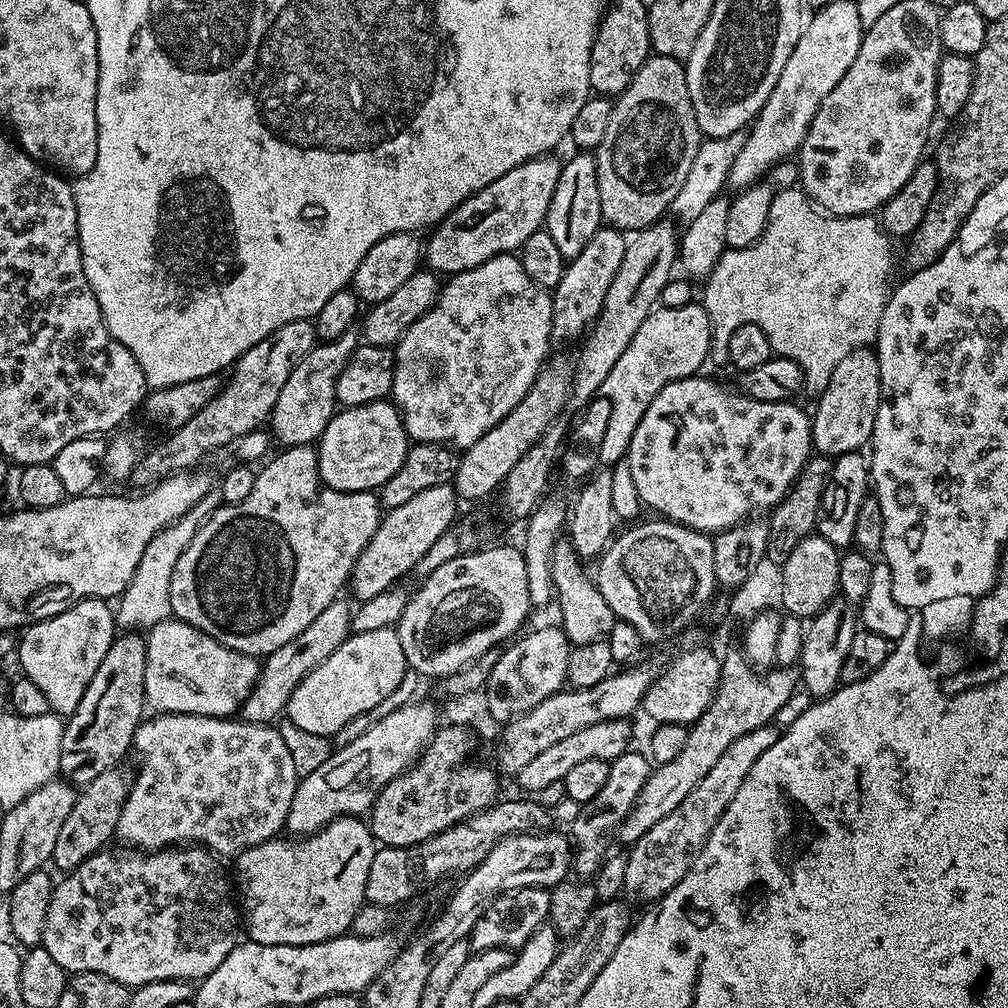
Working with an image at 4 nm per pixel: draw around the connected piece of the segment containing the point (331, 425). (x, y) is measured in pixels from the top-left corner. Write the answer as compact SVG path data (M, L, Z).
M391 399L375 400L369 404L354 406L353 408L341 407L336 415L330 418L326 430L320 435L318 441L316 457L318 458L320 480L326 487L339 492L379 490L385 482L394 478L394 473L398 471L398 466L402 466L409 447L410 441L408 431L404 428L404 420Z

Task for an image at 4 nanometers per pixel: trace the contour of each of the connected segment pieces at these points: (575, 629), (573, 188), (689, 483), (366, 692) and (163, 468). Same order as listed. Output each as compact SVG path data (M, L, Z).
M558 539L553 546L553 556L550 558L550 574L558 602L560 598L558 624L563 628L568 643L572 646L607 638L617 622L614 610L610 610L606 598L602 598L593 577L589 573L587 576L583 567L585 568L585 565L582 563L580 555L574 550L574 546L569 544L567 539Z
M580 150L567 161L563 161L558 186L554 186L554 198L550 198L550 210L546 221L546 231L558 246L565 261L578 258L586 247L586 242L602 227L602 206L598 198L598 174L596 158L591 151Z
M704 374L670 382L650 402L646 414L642 414L642 422L638 422L638 430L634 430L634 438L630 438L626 459L641 505L653 508L656 511L653 513L663 519L705 534L725 532L749 519L752 500L764 503L765 509L775 508L814 452L812 421L809 413L804 413L798 405L787 400L752 400L739 390L727 392Z
M395 627L369 630L349 635L348 640L326 658L294 690L286 709L286 716L294 726L310 734L334 737L351 720L367 714L376 708L387 696L396 692L404 680L406 665L402 654L402 642Z
M295 320L294 322L286 322L286 326L278 326L278 330L274 330L274 334L270 334L266 338L262 338L262 342L258 342L258 346L250 346L250 350L246 350L246 354L242 354L235 362L231 369L230 375L225 379L223 388L210 402L206 402L206 406L202 406L202 410L198 410L198 414L194 414L189 418L182 427L175 429L171 433L169 440L161 442L157 448L152 448L141 457L133 468L130 477L131 483L136 483L137 489L143 490L152 487L160 480L165 480L167 476L172 476L176 472L187 472L195 469L199 460L207 458L211 452L216 452L219 448L235 445L237 440L241 440L246 434L263 429L269 423L272 411L274 410L274 402L278 402L278 394L282 394L282 386L286 386L286 378L290 378L290 374L294 370L294 366L298 366L298 362L310 349L315 348L318 343L316 336L316 325L312 320Z

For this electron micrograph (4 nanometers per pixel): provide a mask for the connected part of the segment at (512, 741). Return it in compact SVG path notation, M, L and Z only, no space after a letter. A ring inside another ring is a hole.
M640 664L633 672L624 671L628 670L617 671L598 682L598 686L555 692L550 698L546 698L546 702L538 702L534 710L503 725L500 749L496 752L496 760L501 768L499 771L504 771L508 778L515 777L516 772L526 766L526 762L531 762L537 754L542 754L542 750L548 749L553 742L567 738L569 734L586 726L594 726L594 722L631 717L631 712L643 705L646 690L650 690L650 686L656 681L658 668L652 664Z

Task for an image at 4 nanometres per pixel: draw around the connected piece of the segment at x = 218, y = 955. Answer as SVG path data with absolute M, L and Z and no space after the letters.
M112 846L107 850L94 853L90 858L86 858L86 862L82 862L82 866L67 873L61 879L64 880L61 884L59 881L53 887L50 910L46 910L42 947L50 950L54 962L58 962L58 966L62 966L69 974L73 972L106 974L110 978L114 978L114 982L122 982L129 990L141 988L150 982L162 982L163 980L183 980L185 982L205 980L222 963L222 958L226 958L226 954L230 954L230 950L236 948L242 936L242 920L238 915L237 901L234 899L234 888L230 883L229 873L227 876L223 866L220 865L223 863L203 846L173 846L159 850L137 850L131 846L119 847Z

